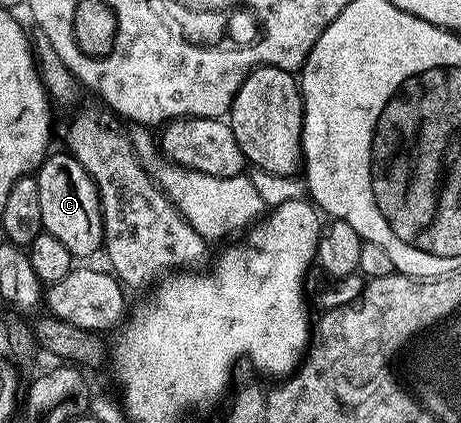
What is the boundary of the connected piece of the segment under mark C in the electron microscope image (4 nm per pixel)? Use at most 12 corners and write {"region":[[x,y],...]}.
{"region":[[71,153],[34,174],[42,224],[73,259],[104,244],[100,193]]}

